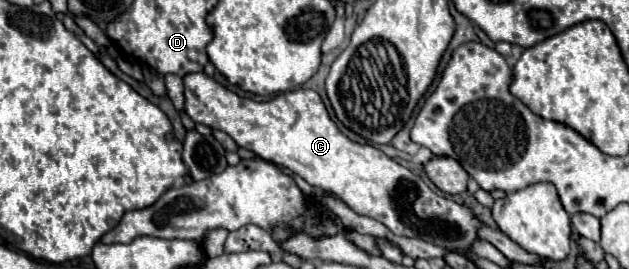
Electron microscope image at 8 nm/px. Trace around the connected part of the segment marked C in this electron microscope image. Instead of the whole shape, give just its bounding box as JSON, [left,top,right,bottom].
[182,72,482,250]

